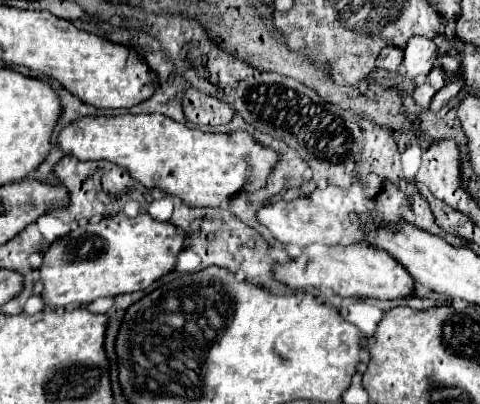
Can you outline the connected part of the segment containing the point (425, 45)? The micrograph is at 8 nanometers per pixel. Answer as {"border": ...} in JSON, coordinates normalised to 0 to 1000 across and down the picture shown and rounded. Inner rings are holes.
{"border":[[[856,92],[848,101],[844,141],[840,141],[844,191],[856,200],[881,196],[902,171],[906,146],[910,146],[910,111],[898,97]]]}

